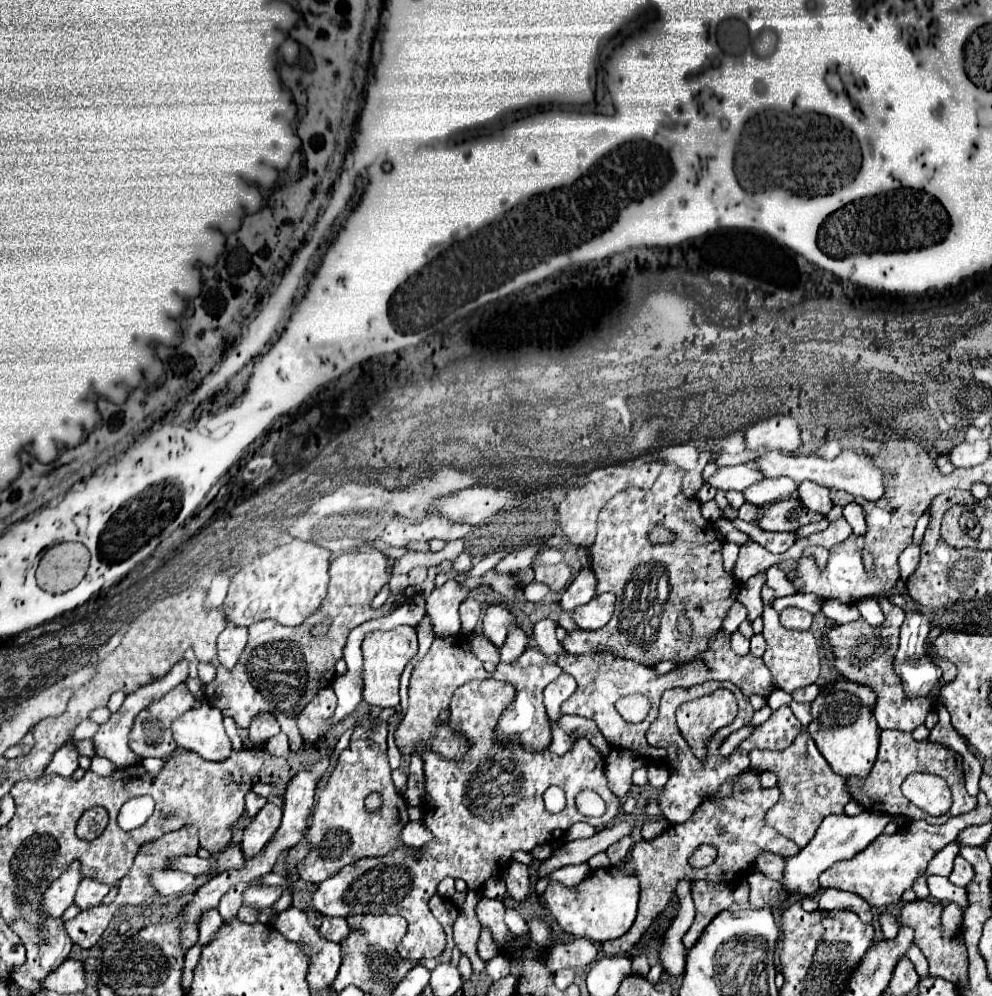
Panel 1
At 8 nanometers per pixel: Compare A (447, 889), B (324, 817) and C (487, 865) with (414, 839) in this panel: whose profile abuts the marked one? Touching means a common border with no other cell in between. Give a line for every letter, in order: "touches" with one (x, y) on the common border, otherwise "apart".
A: apart
B: touches (405, 843)
C: touches (430, 833)

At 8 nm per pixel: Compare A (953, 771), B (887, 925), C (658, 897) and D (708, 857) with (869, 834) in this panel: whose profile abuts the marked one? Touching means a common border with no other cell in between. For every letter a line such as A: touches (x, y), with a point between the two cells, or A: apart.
A: touches (878, 812)
B: apart
C: touches (793, 855)
D: apart

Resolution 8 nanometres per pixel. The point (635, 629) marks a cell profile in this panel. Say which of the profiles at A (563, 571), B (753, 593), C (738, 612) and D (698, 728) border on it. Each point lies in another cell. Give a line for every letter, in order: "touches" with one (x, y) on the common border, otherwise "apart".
A: apart
B: touches (738, 592)
C: touches (726, 614)
D: apart

